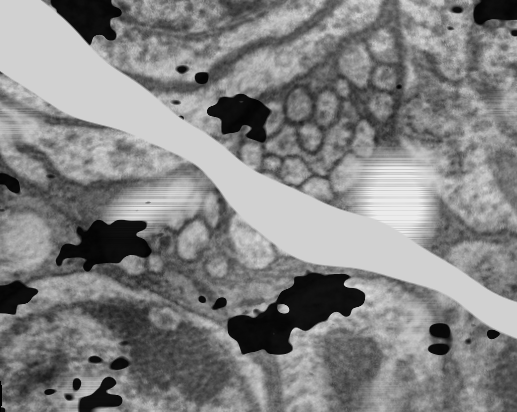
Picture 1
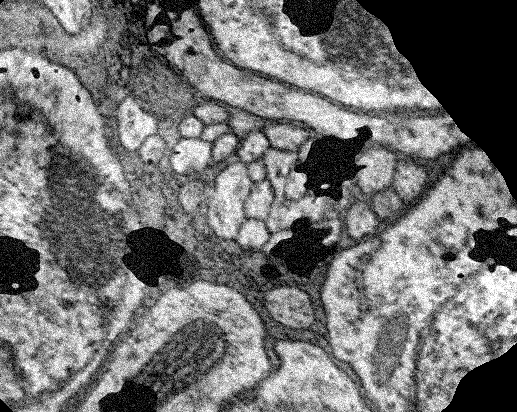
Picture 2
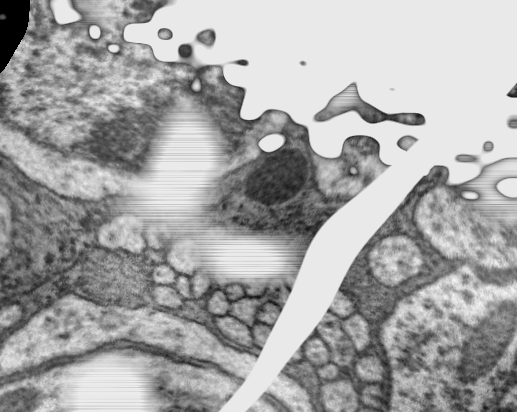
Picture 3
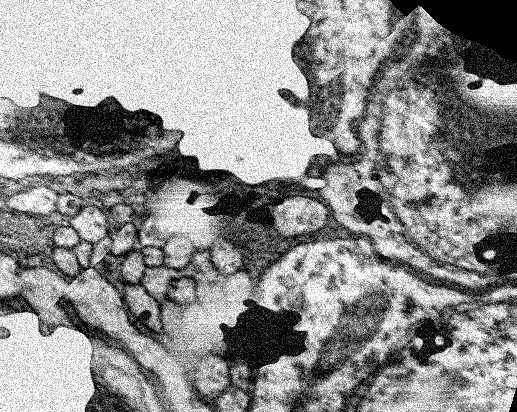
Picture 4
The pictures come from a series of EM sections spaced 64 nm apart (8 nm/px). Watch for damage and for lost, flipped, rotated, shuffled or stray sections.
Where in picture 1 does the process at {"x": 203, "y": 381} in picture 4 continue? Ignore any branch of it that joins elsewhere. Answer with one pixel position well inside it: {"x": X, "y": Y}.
{"x": 356, "y": 62}

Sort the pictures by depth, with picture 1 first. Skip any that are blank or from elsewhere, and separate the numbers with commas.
1, 2, 3, 4

